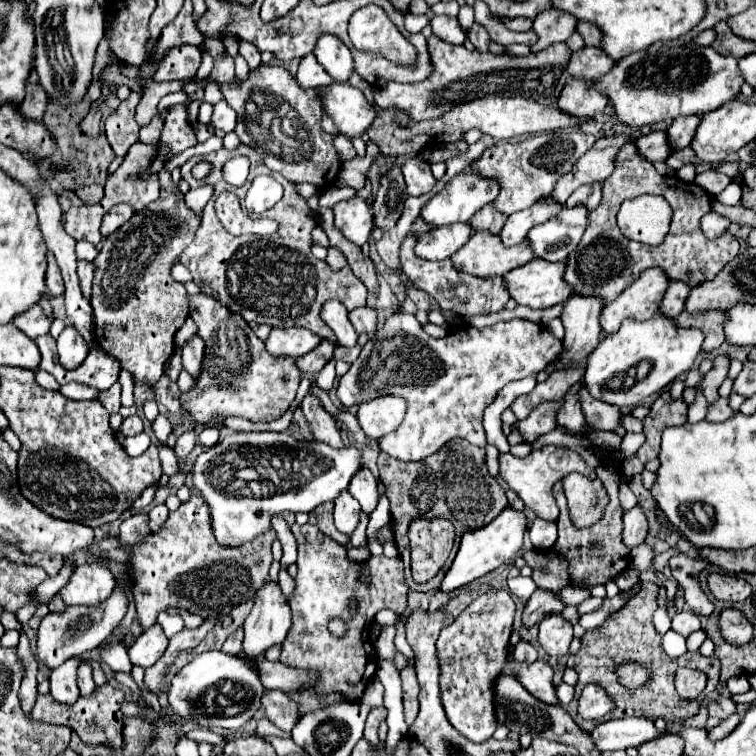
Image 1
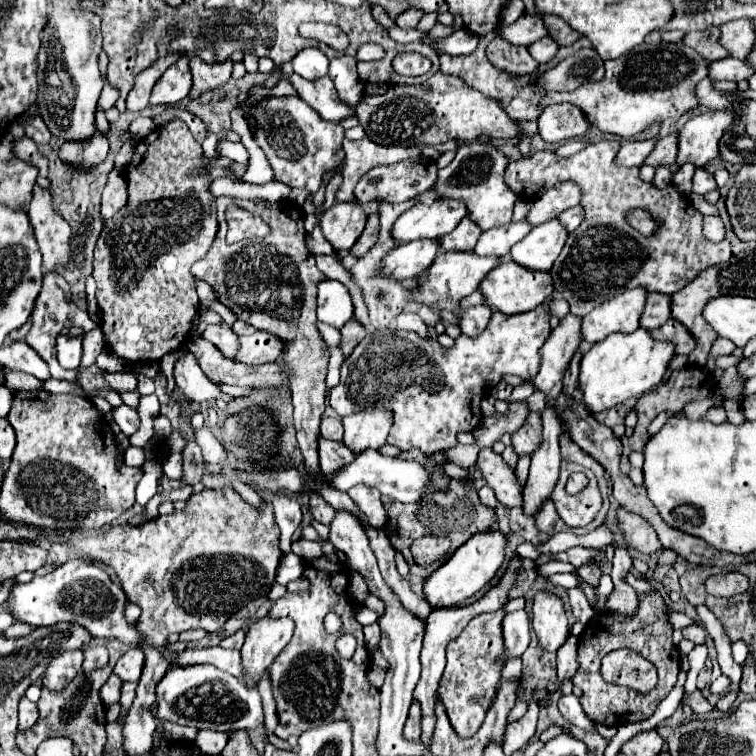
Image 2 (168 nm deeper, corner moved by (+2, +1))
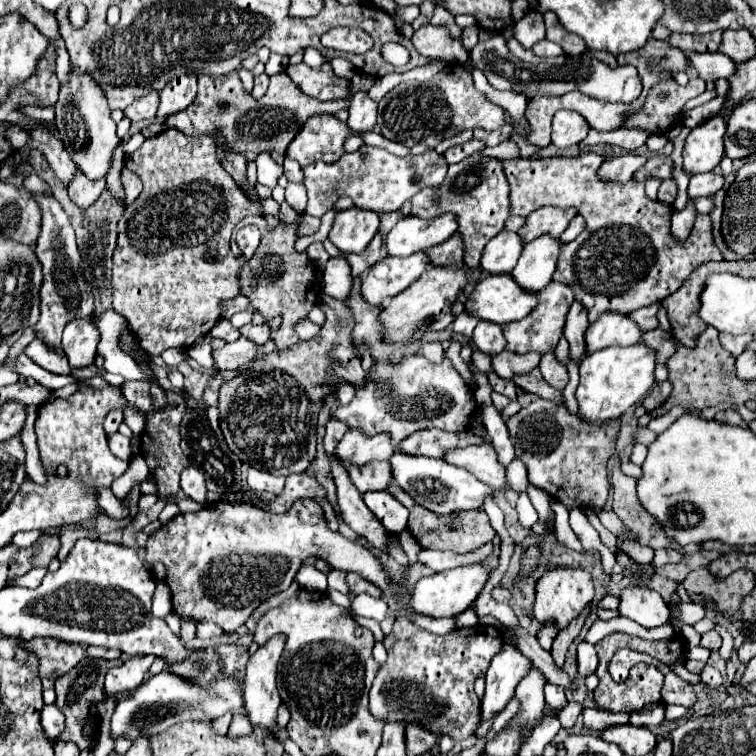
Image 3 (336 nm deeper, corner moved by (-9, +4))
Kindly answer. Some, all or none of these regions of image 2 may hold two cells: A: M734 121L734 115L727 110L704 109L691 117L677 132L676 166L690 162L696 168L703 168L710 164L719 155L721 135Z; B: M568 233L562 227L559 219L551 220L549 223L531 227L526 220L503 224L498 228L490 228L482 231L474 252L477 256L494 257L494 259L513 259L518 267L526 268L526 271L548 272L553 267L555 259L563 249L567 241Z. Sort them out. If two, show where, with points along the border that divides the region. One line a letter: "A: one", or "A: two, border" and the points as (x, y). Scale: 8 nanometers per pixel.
A: one
B: two, border (532, 227), (509, 251), (509, 257)

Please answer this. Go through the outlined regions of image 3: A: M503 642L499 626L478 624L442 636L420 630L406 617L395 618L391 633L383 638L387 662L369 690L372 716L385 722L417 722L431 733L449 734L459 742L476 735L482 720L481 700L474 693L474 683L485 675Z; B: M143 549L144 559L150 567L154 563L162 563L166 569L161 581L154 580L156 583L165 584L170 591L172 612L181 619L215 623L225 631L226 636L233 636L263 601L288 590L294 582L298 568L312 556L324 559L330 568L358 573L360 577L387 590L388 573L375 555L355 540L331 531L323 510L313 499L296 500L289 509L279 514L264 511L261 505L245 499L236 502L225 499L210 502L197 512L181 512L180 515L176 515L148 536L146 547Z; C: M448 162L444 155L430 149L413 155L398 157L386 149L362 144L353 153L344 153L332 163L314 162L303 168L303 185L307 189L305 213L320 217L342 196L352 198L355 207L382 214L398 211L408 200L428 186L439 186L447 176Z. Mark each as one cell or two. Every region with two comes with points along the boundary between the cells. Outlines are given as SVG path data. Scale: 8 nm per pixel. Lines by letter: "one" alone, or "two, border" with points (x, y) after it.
A: one
B: one
C: one

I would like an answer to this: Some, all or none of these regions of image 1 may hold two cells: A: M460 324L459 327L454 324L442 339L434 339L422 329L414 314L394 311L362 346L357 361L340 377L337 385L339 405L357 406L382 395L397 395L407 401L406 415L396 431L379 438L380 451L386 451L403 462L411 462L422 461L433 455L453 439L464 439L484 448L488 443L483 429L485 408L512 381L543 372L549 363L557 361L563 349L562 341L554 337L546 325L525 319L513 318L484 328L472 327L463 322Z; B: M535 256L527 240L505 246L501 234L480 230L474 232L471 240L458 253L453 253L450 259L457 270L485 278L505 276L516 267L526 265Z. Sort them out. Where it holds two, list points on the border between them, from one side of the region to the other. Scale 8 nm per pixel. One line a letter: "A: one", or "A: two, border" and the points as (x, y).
A: one
B: one

